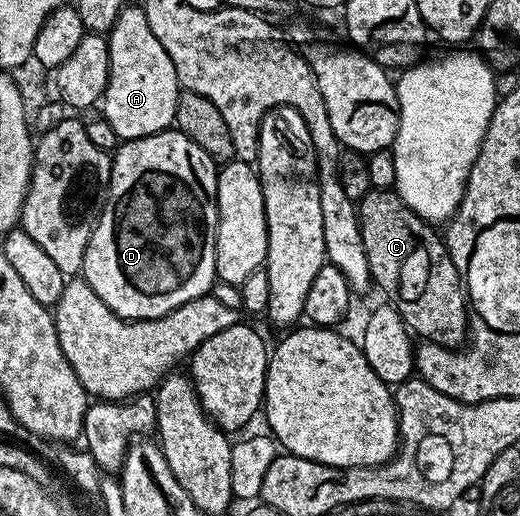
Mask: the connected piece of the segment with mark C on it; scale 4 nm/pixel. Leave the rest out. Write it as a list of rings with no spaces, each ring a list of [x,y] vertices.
[[[373,189],[358,202],[358,212],[362,243],[366,247],[366,257],[375,288],[380,288],[388,296],[385,298],[416,337],[418,335],[420,339],[436,347],[441,345],[441,350],[444,351],[459,350],[470,337],[470,306],[463,276],[452,256],[448,254],[445,238],[441,234],[439,237],[432,230],[435,228],[421,219],[395,191]]]

